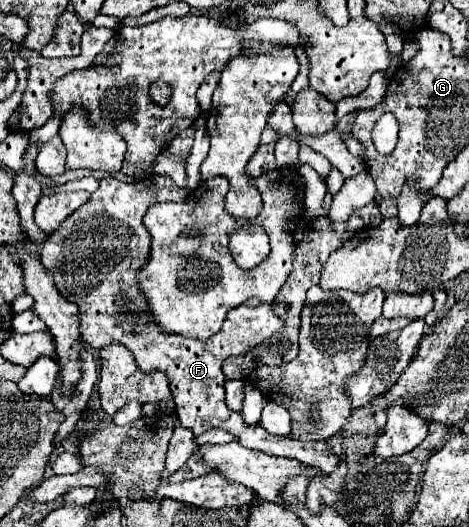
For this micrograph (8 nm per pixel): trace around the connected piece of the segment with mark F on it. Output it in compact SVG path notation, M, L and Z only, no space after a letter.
M149 174L135 184L99 184L99 188L91 194L91 200L75 210L59 226L59 230L45 240L47 244L43 244L41 250L41 264L53 274L59 294L79 306L83 342L95 350L113 342L123 344L135 356L137 366L143 372L165 372L181 426L191 428L195 436L209 428L223 428L237 436L245 448L255 452L295 458L297 462L315 466L325 474L335 472L339 456L327 442L299 442L289 436L273 436L259 424L245 424L241 412L233 412L225 406L225 376L221 372L221 364L229 356L247 354L251 348L283 328L283 320L275 316L271 304L255 298L239 304L227 314L223 328L207 340L169 334L155 324L137 284L137 272L149 260L149 232L143 226L143 216L151 204L185 200L187 194L189 192L179 188L169 176L159 174Z

